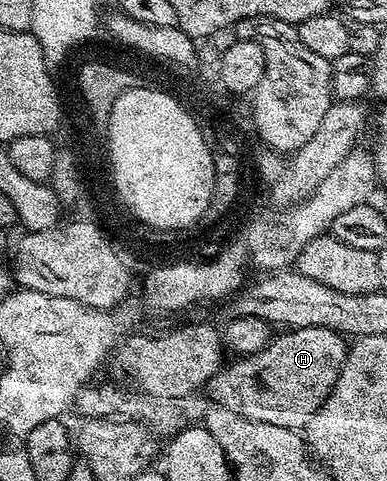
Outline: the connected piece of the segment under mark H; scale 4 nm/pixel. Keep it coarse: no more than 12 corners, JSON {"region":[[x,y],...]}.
{"region":[[283,330],[207,380],[211,404],[303,430],[348,341]]}

